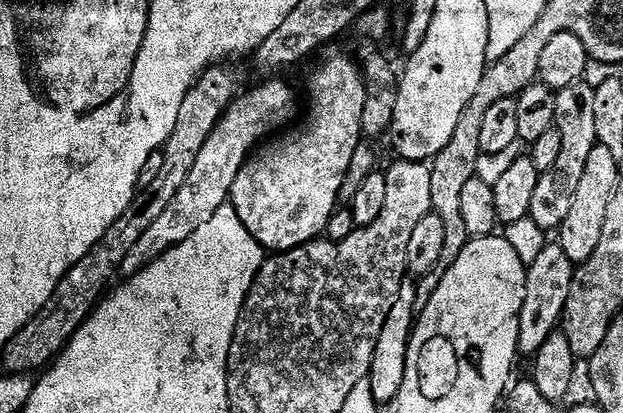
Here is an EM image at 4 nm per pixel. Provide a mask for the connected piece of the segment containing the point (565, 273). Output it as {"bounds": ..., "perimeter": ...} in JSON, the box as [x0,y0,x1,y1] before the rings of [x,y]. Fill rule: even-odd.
{"bounds":[518,241,576,357],"perimeter":[[[552,241],[542,249],[542,253],[535,258],[534,263],[526,267],[528,280],[526,281],[526,297],[522,301],[522,313],[518,321],[518,345],[521,356],[534,357],[542,345],[546,345],[546,337],[561,326],[564,318],[566,297],[570,297],[572,278],[576,267],[562,253],[559,242]]]}

